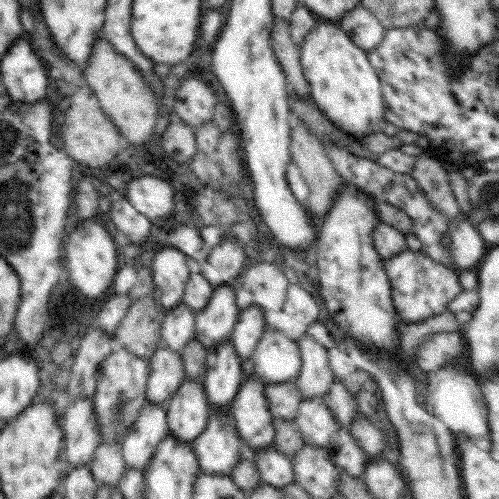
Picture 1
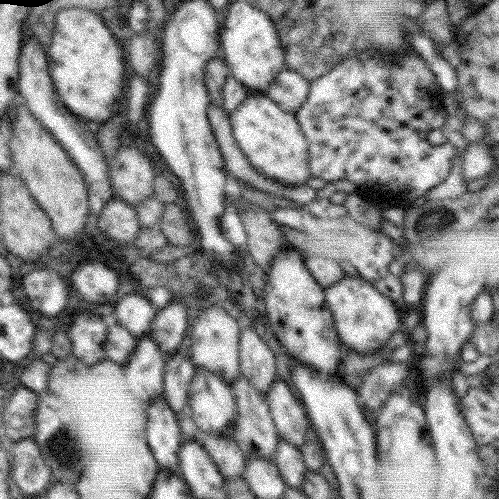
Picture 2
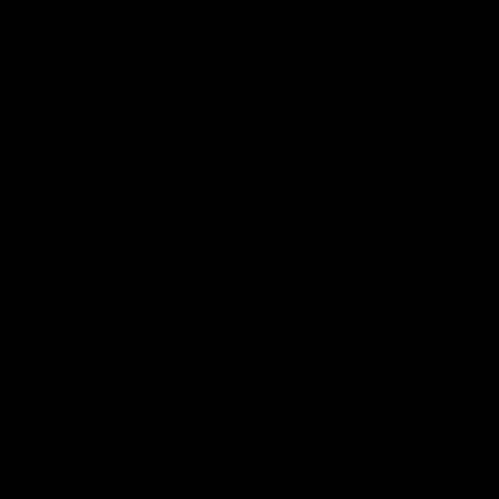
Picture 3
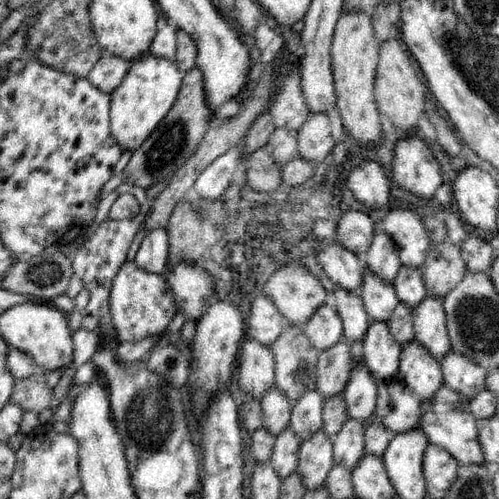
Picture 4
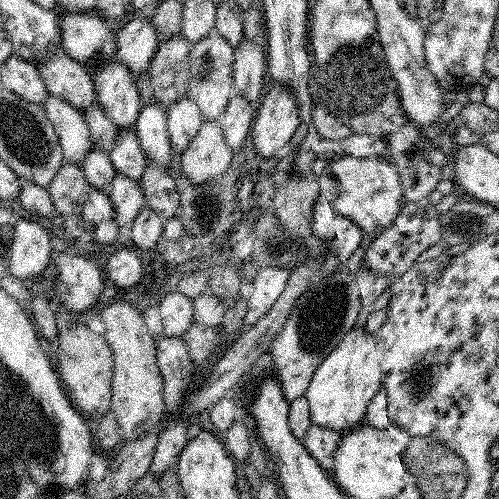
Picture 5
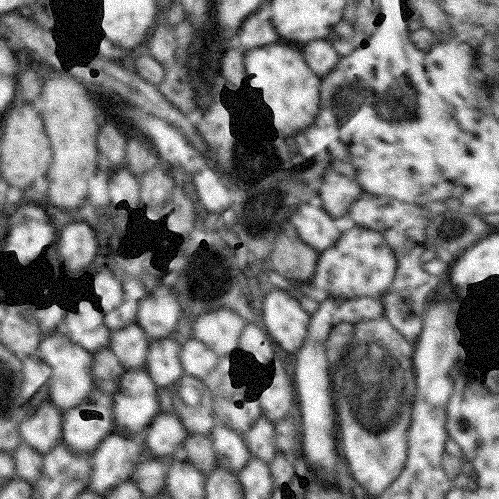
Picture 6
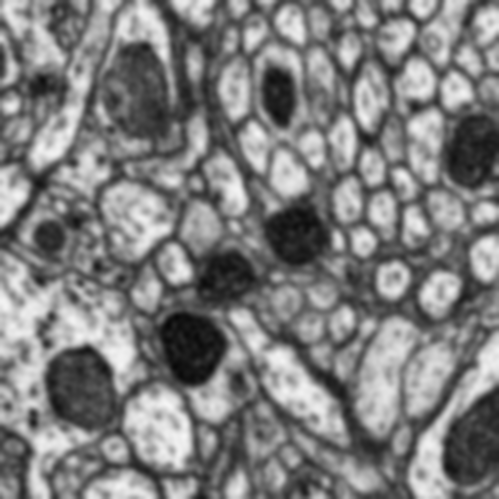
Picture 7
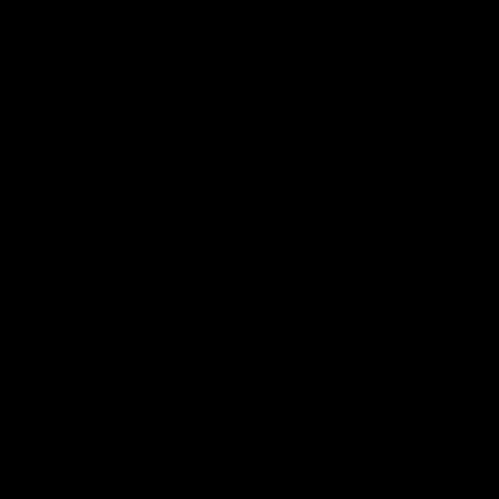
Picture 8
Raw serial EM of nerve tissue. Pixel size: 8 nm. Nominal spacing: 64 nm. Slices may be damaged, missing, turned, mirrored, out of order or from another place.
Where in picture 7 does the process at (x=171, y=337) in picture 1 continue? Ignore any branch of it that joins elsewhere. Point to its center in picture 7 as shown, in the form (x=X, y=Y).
(x=406, y=187)

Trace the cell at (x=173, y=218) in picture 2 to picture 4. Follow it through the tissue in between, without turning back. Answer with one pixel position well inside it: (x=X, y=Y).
(x=263, y=175)

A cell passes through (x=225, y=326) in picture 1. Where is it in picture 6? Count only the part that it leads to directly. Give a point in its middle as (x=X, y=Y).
(x=129, y=345)

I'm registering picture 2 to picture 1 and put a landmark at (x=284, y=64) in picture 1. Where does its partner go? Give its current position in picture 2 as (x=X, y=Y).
(x=220, y=138)

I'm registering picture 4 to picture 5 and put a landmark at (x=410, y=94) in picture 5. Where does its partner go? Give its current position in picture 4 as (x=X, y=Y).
(x=96, y=411)

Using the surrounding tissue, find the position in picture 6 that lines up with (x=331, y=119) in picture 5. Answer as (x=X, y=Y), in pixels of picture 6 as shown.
(x=344, y=347)

